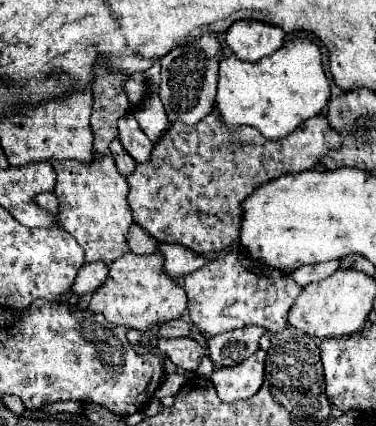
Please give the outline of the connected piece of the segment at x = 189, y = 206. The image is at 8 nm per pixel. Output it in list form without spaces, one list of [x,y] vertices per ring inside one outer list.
[[[214,108],[208,116],[204,116],[198,124],[194,124],[194,126],[188,126],[188,124],[184,124],[184,122],[170,122],[170,128],[168,128],[168,130],[162,134],[162,138],[154,144],[149,162],[142,164],[142,172],[132,172],[132,174],[130,174],[130,208],[132,208],[134,222],[144,228],[144,230],[146,230],[152,238],[156,238],[158,242],[168,242],[168,244],[170,244],[170,242],[174,242],[174,244],[176,244],[176,242],[182,242],[184,246],[188,246],[190,250],[194,250],[196,254],[202,254],[202,256],[208,256],[208,254],[214,254],[214,252],[222,252],[224,248],[238,244],[238,240],[240,240],[240,226],[242,226],[242,214],[244,214],[244,212],[242,212],[242,202],[244,202],[256,188],[260,188],[262,184],[274,180],[276,176],[296,174],[296,172],[304,172],[304,170],[316,168],[318,162],[320,162],[320,158],[322,158],[328,150],[338,148],[340,144],[342,144],[342,136],[338,136],[336,132],[332,132],[332,130],[328,128],[328,122],[324,120],[322,114],[316,116],[316,118],[306,120],[304,124],[300,124],[292,134],[288,134],[288,136],[282,138],[282,140],[268,140],[268,138],[264,138],[264,136],[262,136],[256,128],[252,128],[252,126],[234,126],[234,128],[230,128],[230,126],[224,124],[224,120],[222,120],[222,116],[220,116],[220,112],[218,112],[216,108]]]

